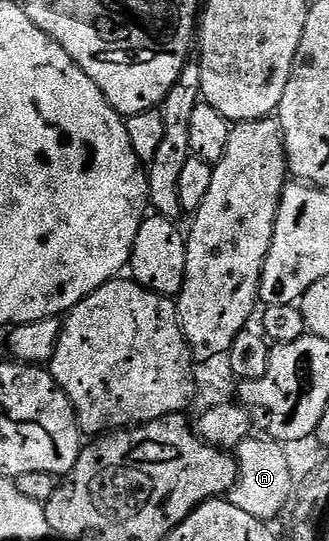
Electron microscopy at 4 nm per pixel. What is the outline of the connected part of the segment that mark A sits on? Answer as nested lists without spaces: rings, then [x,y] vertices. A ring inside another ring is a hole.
[[[273,438],[241,440],[236,449],[238,462],[238,480],[228,494],[231,504],[240,506],[244,514],[252,514],[252,518],[274,522],[274,519],[287,511],[296,491],[296,476],[290,473],[290,456],[287,445]]]

